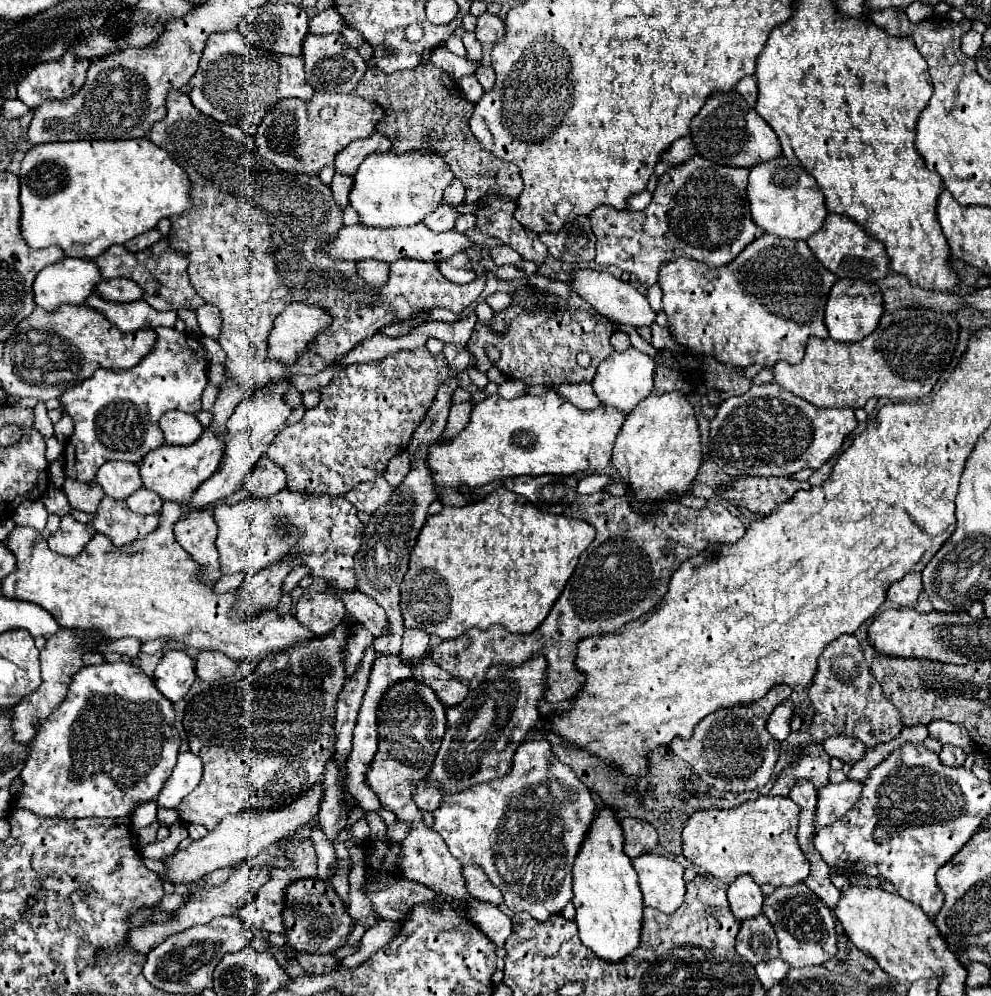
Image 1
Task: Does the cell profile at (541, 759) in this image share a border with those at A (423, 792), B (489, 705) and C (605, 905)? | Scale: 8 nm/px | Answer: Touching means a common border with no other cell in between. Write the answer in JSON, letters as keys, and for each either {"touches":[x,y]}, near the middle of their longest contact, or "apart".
{"A":{"touches":[439,804]},"B":{"touches":[492,779]},"C":{"touches":[577,854]}}

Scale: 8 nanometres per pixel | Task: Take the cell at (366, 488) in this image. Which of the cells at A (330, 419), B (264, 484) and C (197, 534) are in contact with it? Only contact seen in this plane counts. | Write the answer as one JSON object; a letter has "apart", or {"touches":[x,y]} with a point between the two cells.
{"A":{"touches":[363,481]},"B":"apart","C":"apart"}

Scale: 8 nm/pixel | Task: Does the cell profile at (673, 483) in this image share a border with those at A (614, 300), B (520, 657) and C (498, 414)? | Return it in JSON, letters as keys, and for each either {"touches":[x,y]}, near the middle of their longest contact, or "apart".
{"A":"apart","B":{"touches":[643,510]},"C":{"touches":[616,437]}}

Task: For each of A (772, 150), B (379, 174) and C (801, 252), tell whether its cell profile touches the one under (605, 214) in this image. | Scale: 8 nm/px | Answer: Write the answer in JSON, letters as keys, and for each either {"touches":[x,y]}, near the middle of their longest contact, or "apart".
{"A":{"touches":[721,164]},"B":"apart","C":{"touches":[705,262]}}

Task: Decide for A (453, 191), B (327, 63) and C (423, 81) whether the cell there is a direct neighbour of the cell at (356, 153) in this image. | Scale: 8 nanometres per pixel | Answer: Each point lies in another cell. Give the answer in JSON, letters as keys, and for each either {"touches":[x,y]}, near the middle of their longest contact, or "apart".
{"A":"apart","B":"apart","C":{"touches":[385,137]}}

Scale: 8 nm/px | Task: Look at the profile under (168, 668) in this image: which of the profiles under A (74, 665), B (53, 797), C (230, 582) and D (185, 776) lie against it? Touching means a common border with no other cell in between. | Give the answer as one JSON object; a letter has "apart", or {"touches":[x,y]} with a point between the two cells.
{"A":"apart","B":{"touches":[161,693]},"C":"apart","D":"apart"}

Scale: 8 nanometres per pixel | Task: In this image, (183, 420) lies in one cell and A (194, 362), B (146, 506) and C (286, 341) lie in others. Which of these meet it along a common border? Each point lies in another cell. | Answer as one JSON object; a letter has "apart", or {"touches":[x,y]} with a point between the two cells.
{"A":{"touches":[165,413]},"B":"apart","C":"apart"}

